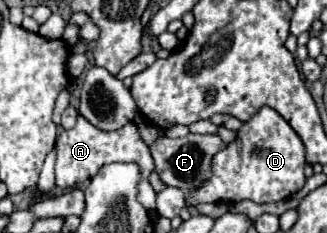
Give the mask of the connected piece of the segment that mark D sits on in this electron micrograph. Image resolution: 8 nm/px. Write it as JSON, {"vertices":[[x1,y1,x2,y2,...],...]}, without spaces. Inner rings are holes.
{"vertices":[[266,106,238,130,238,138,226,150,214,156,212,178,188,192,186,206,198,202,240,202,246,198,258,204,280,202,306,184,304,166,304,144,300,136,276,110]]}

